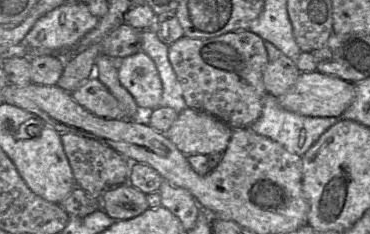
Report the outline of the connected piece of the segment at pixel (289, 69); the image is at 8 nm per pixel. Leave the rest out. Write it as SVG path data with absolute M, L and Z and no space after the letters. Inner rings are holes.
M282 56L268 62L263 73L266 92L276 97L285 94L295 84L300 73L292 58Z

